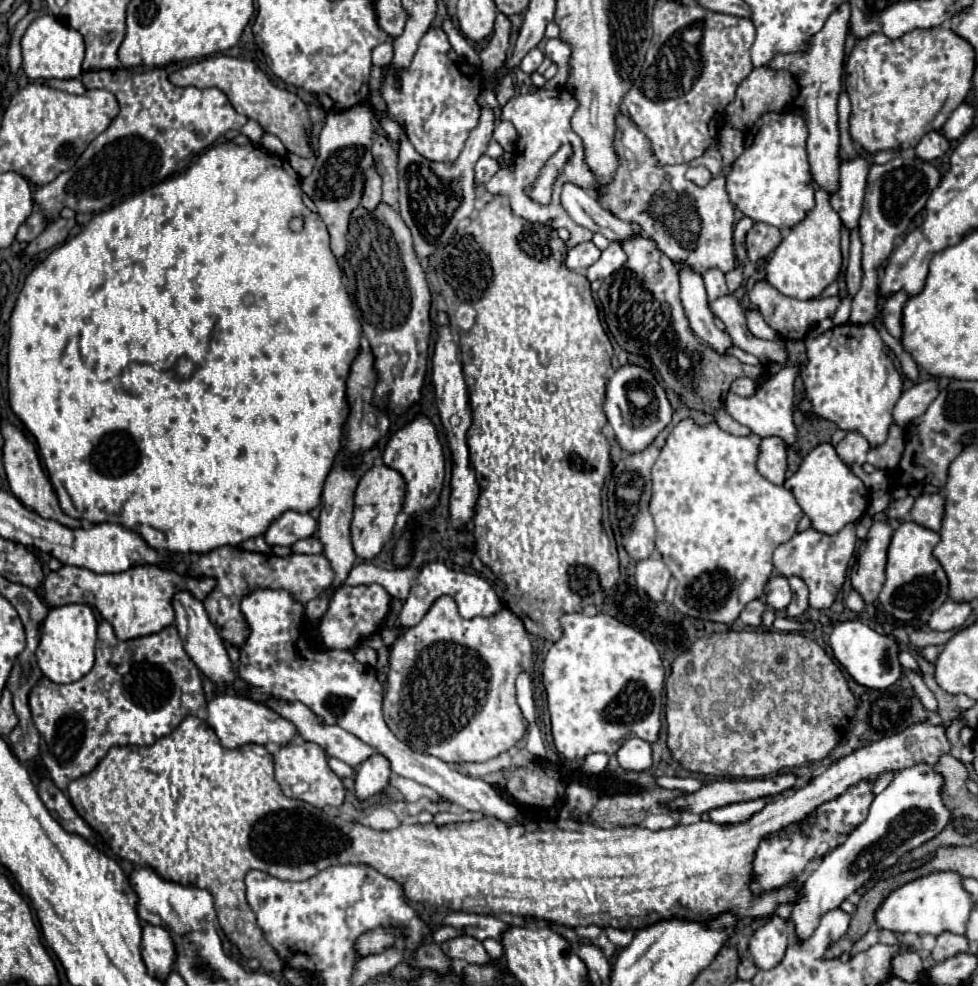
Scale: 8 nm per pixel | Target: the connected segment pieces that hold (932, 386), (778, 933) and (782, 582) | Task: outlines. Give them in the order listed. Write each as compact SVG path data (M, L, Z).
M920 380L912 388L904 390L892 411L894 424L906 428L914 418L922 416L930 402L938 396L938 384L934 380Z
M776 916L770 918L750 938L750 954L754 958L754 964L760 970L774 968L784 958L786 944L788 944L786 920Z
M774 576L766 584L766 604L774 610L784 610L790 604L792 590L788 586L788 580L784 576Z

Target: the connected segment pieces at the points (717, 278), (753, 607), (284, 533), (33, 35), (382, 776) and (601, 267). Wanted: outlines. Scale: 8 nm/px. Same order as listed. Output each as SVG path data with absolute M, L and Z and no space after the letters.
M708 270L704 274L704 284L706 284L706 292L708 292L710 302L714 298L722 298L722 294L730 294L730 290L726 288L726 282L724 282L724 274L720 270Z
M752 600L744 606L742 614L740 614L740 620L746 624L746 626L762 626L762 614L766 612L766 604L762 600Z
M284 512L278 520L274 520L264 534L264 540L270 546L292 546L300 538L308 538L316 532L316 520L310 514L302 512Z
M52 14L38 16L24 32L22 40L22 68L32 80L48 80L48 78L78 78L82 74L84 60L84 40L78 30L58 22Z
M374 752L356 772L356 796L360 800L370 798L372 794L378 794L384 790L390 778L390 762L382 758L382 754Z
M612 242L604 252L602 256L588 268L588 274L586 278L590 282L594 280L604 280L604 278L611 276L616 270L622 268L622 264L626 262L626 254L622 250L622 246L618 242Z

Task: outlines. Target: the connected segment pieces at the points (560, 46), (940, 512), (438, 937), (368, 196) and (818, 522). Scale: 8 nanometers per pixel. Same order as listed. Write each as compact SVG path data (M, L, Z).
M550 38L544 46L544 54L558 64L558 72L562 72L562 76L568 76L568 58L570 58L570 48L560 40L560 38Z
M922 494L916 498L914 508L910 510L910 518L934 532L940 530L944 516L944 498L940 494Z
M444 926L444 928L436 928L434 930L434 940L436 942L448 942L448 940L452 940L452 938L458 938L458 936L462 936L462 930L458 930L458 928L454 928L454 926Z
M376 168L366 170L366 186L362 192L362 206L366 210L374 210L382 200L382 178L378 178Z
M820 444L816 446L802 462L800 470L796 474L792 474L786 482L786 488L792 490L796 502L800 504L802 512L810 518L812 528L822 532L822 534L836 534L838 530L842 530L842 526L856 522L862 518L862 514L866 512L868 506L868 490L862 484L862 480L858 476L852 474L852 470L838 458L838 454L834 452L832 444Z

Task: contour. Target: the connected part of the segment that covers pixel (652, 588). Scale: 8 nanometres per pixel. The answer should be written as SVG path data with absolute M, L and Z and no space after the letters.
M652 556L648 560L640 560L636 564L636 584L654 602L664 600L668 582L670 582L670 572L668 572L666 564L658 556Z

